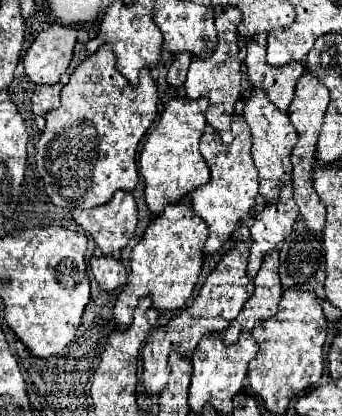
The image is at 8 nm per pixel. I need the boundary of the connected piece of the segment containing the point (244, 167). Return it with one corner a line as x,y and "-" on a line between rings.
244,120
232,122
232,134
234,134
234,142
228,146
220,144
220,136
214,130
206,130
204,136
200,138
200,154
210,166
212,176
208,186
194,190
190,198
192,198
194,214
200,216
208,226
208,242
206,242
204,254
214,254
218,248
222,248
230,240
242,216
254,206
254,198
258,194
258,172
250,158
252,140
250,140
250,130
246,122

